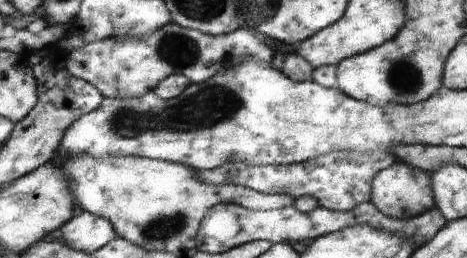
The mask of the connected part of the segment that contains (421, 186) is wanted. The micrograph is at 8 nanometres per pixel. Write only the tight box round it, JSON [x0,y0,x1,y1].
[371,162,435,219]

